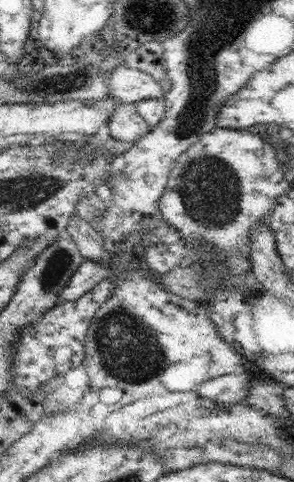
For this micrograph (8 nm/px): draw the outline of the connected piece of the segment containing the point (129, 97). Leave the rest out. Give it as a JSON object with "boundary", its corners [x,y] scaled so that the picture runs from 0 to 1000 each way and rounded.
{"boundary":[[[408,133],[371,160],[371,197],[391,214],[446,216],[561,197],[544,174],[503,151]]]}

